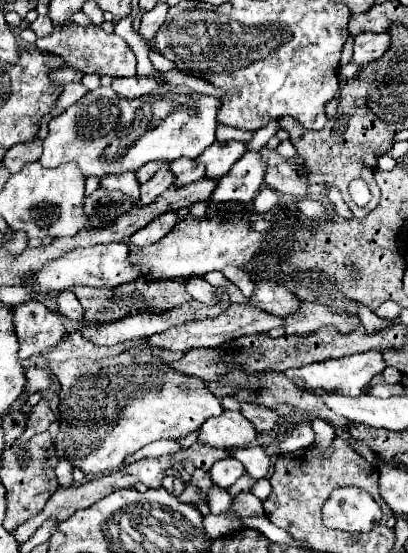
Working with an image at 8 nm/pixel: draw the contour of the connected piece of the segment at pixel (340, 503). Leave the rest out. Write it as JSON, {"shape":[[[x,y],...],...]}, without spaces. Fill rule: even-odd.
{"shape":[[[338,488],[322,508],[322,520],[328,528],[366,532],[378,524],[382,516],[380,506],[370,494],[358,488]]]}

